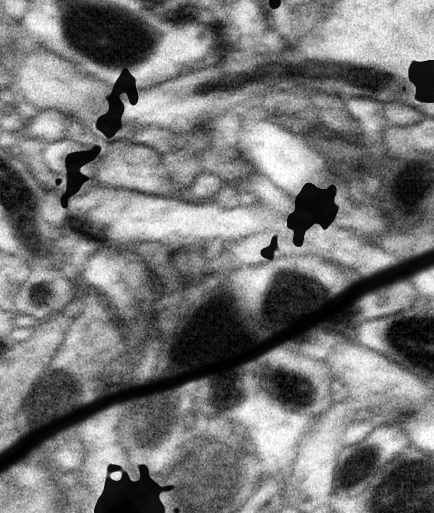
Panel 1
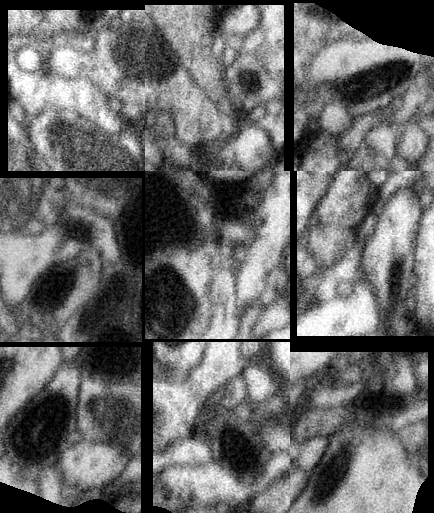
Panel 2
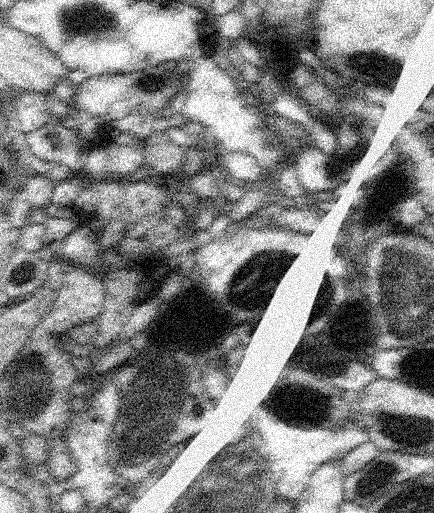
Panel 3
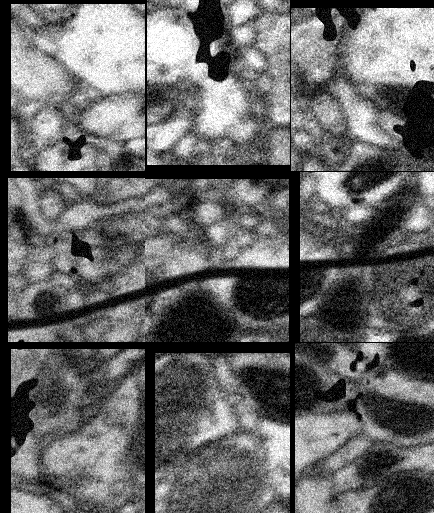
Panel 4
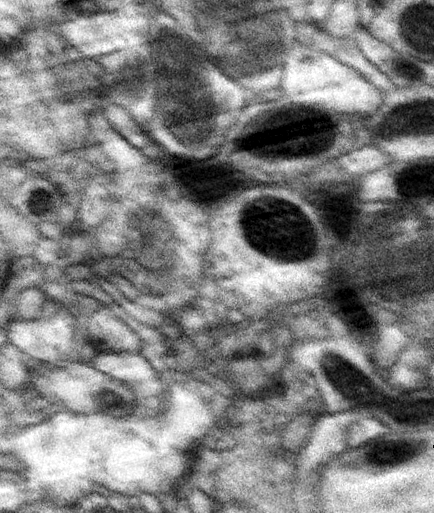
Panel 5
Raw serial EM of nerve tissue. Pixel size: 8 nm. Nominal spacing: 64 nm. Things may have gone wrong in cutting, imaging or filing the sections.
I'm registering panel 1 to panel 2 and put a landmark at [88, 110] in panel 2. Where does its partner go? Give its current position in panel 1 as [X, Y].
[107, 420]

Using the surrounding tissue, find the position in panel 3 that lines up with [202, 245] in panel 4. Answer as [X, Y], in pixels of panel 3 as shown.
[190, 217]

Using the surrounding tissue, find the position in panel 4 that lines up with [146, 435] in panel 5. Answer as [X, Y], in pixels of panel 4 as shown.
[178, 71]

